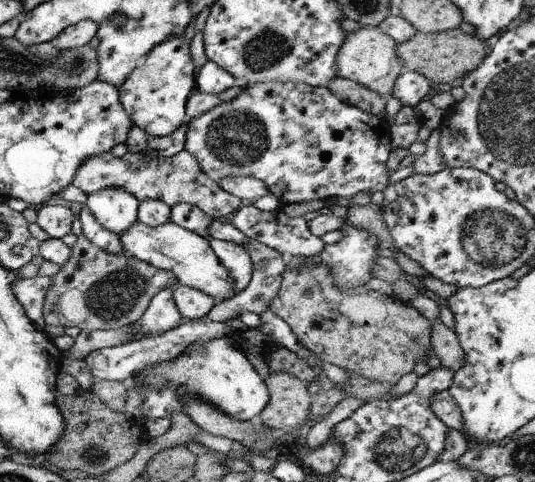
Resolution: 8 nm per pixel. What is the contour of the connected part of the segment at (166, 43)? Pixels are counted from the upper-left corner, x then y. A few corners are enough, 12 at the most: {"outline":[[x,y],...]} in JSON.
{"outline":[[183,33],[156,45],[117,88],[146,137],[184,121],[196,68]]}

